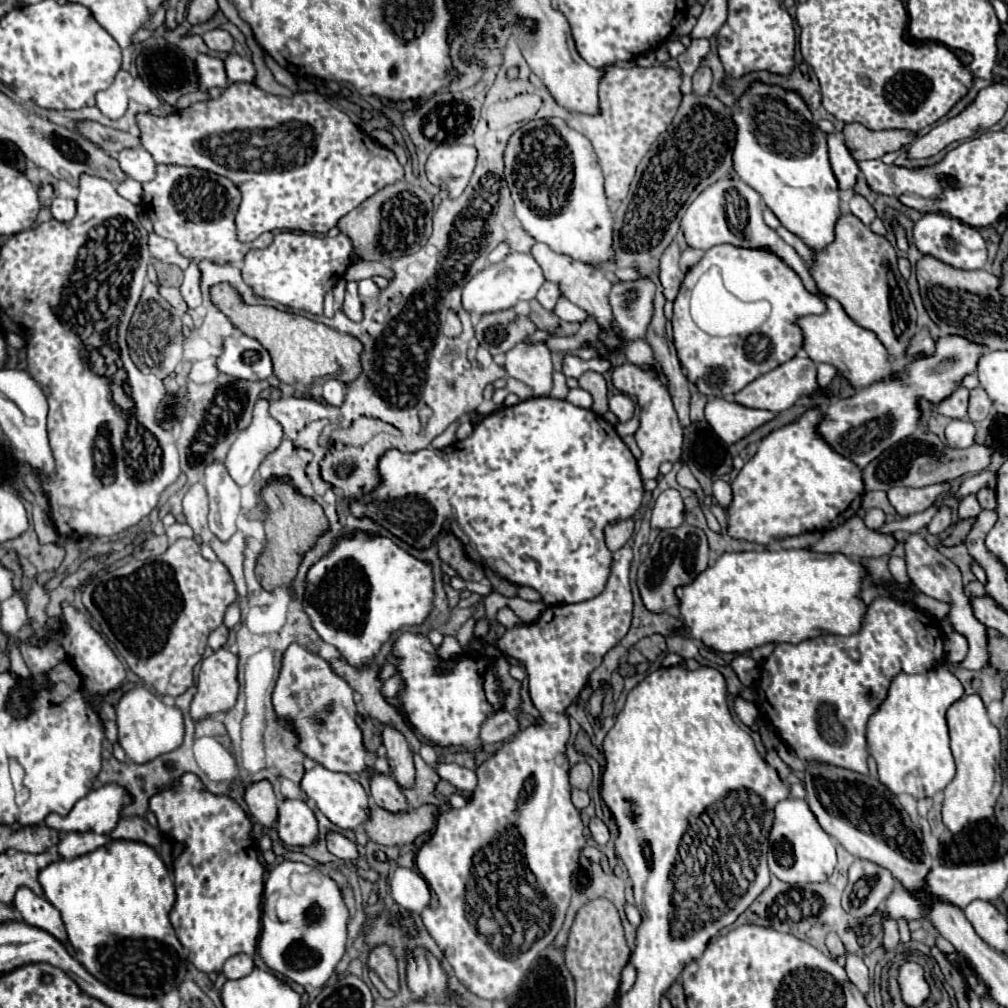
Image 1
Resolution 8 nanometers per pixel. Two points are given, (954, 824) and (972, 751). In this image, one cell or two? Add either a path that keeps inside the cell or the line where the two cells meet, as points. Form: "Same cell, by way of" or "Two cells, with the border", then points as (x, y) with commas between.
Same cell, by way of (970, 797)

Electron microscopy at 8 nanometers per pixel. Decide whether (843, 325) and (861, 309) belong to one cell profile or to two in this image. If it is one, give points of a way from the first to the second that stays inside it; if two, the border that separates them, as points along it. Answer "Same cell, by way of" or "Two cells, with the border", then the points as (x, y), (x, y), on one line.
Two cells, with the border (824, 295), (840, 302), (849, 318), (854, 320), (859, 326), (872, 330), (877, 334), (879, 340), (889, 351), (891, 360), (897, 363)

